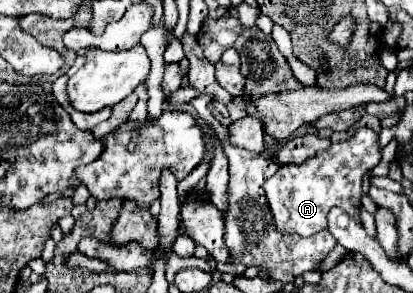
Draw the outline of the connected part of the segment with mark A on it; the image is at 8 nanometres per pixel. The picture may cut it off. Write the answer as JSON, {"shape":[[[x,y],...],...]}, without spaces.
{"shape":[[[360,128],[350,140],[332,144],[328,150],[318,152],[300,166],[280,166],[280,170],[264,182],[276,228],[282,234],[296,232],[300,236],[312,236],[328,228],[328,210],[334,206],[342,208],[356,222],[360,222],[362,178],[370,168],[378,166],[380,160],[382,152],[378,132],[372,128]]]}

